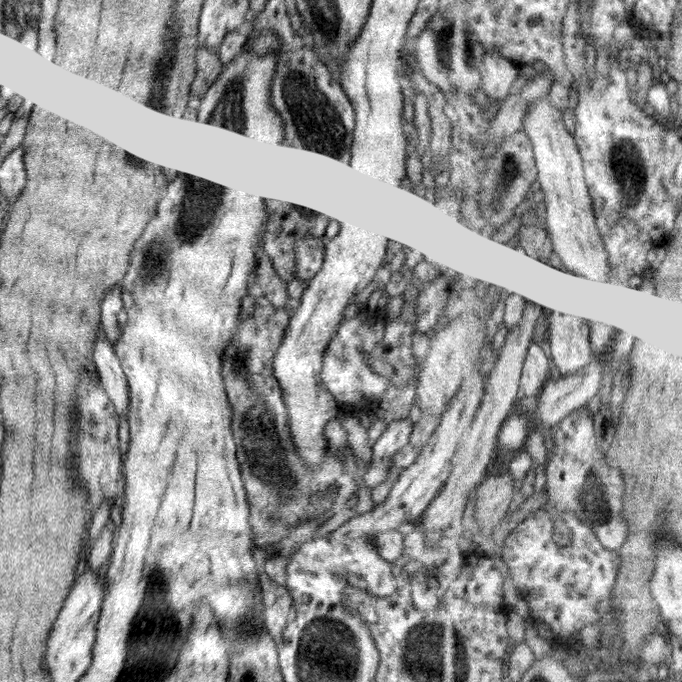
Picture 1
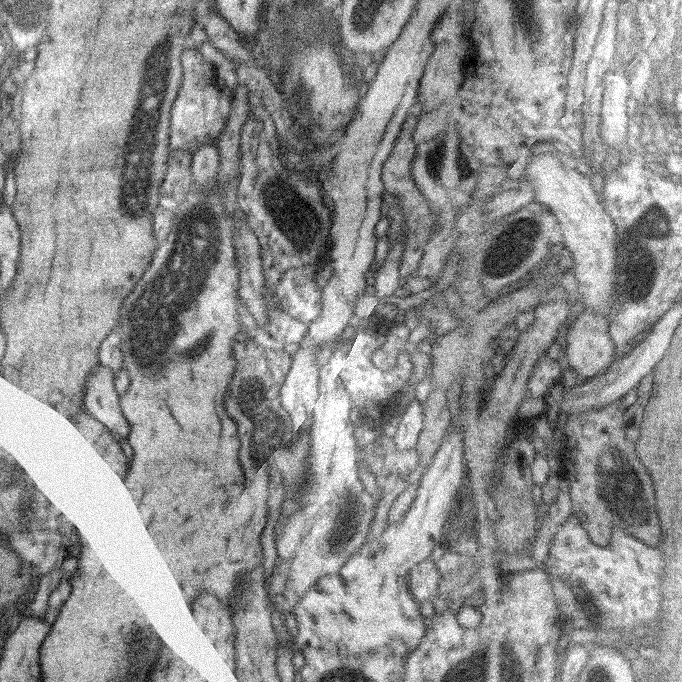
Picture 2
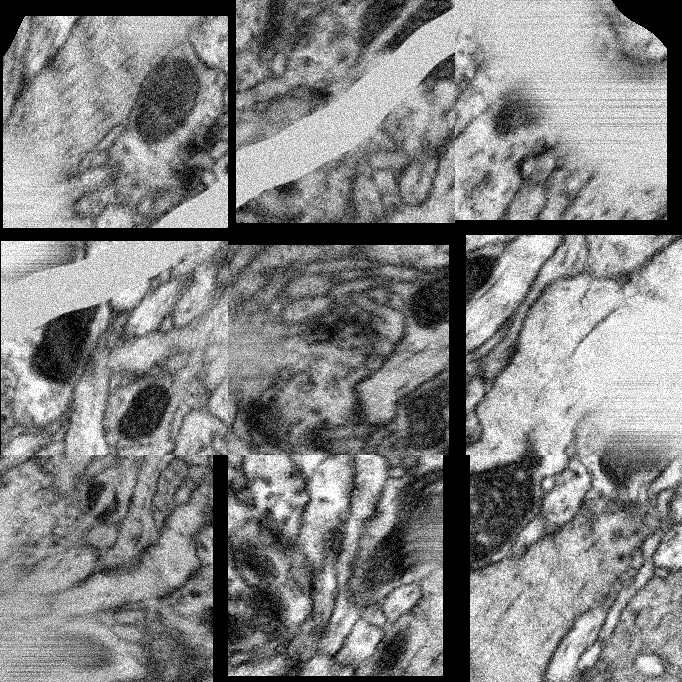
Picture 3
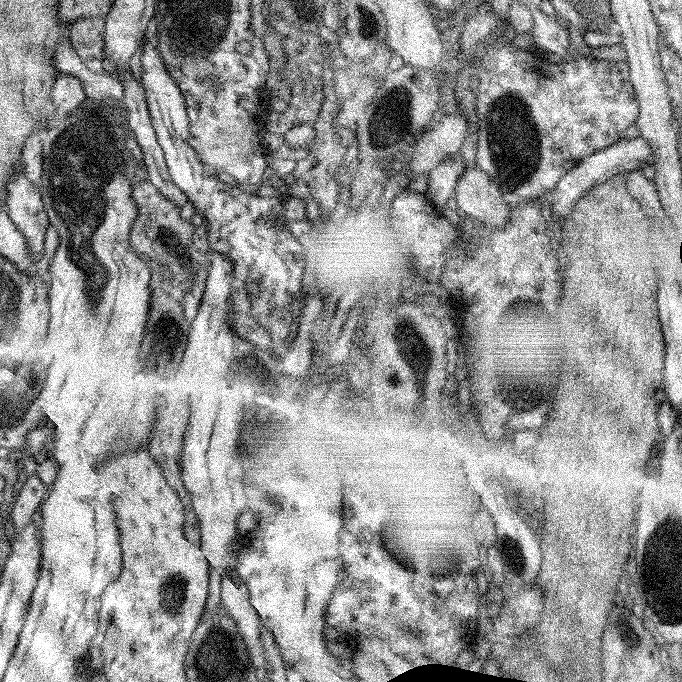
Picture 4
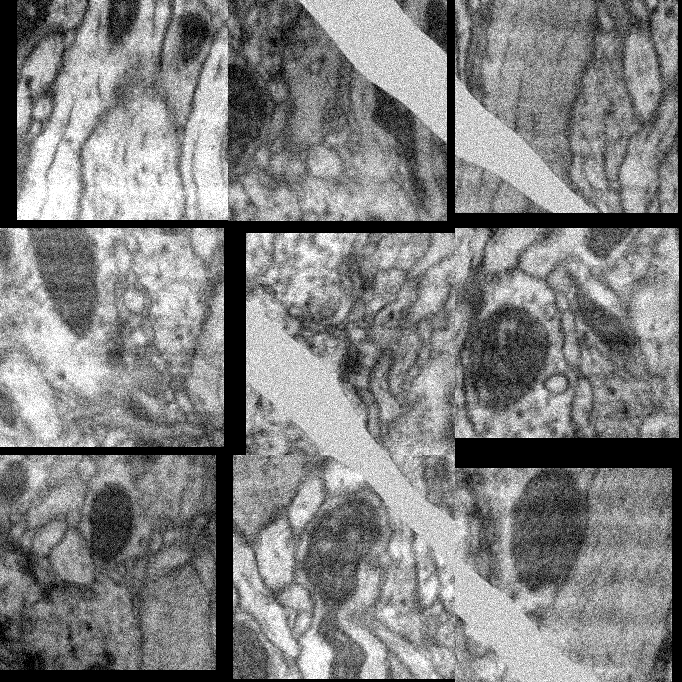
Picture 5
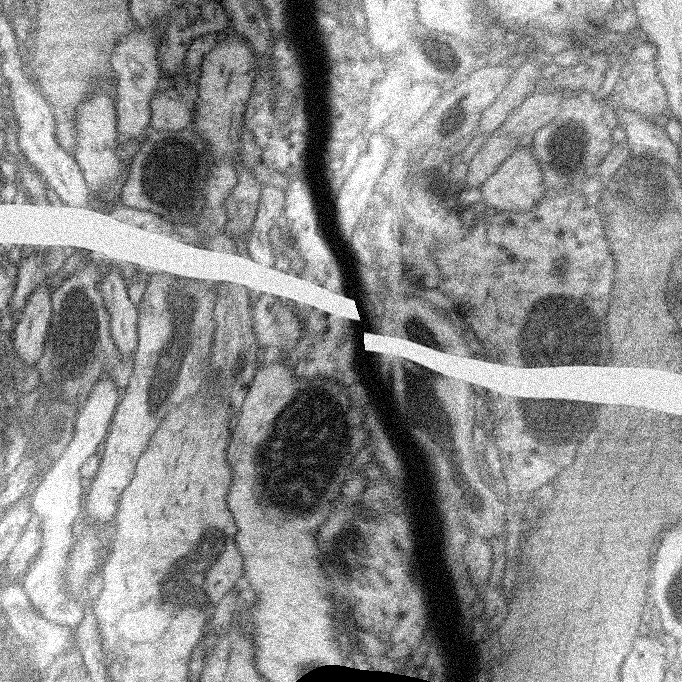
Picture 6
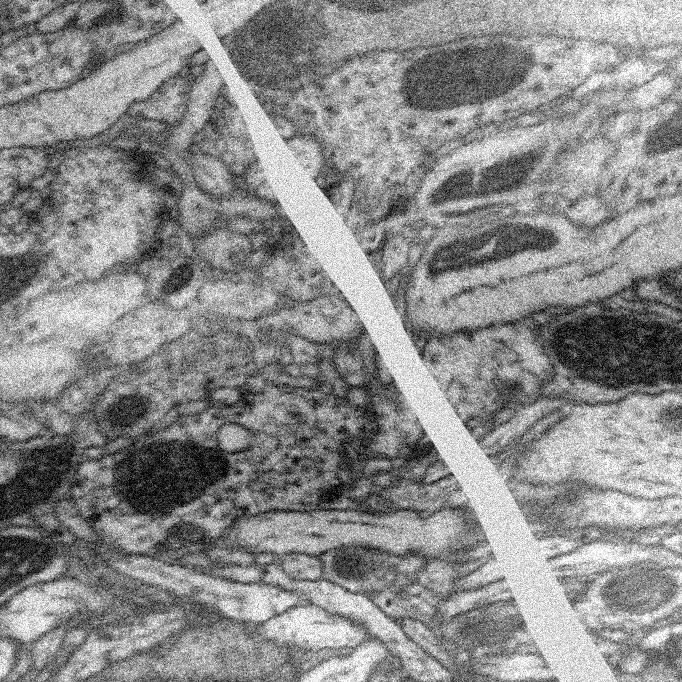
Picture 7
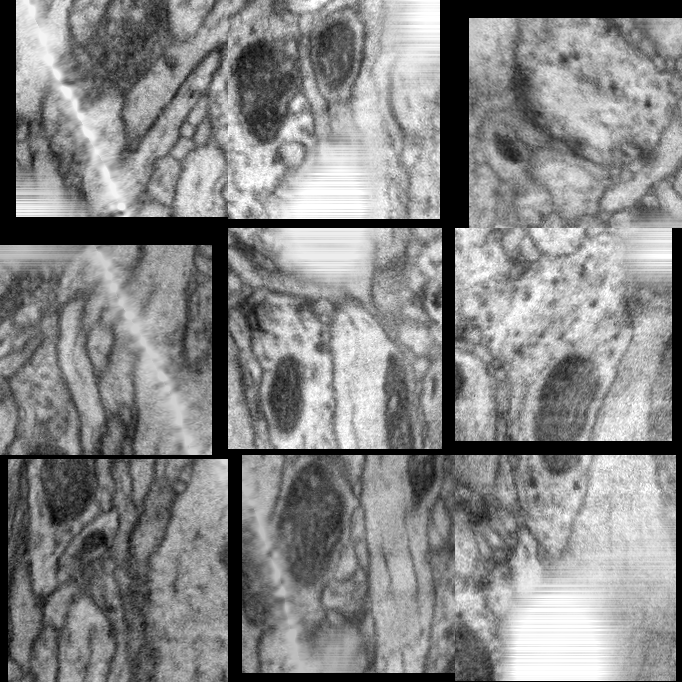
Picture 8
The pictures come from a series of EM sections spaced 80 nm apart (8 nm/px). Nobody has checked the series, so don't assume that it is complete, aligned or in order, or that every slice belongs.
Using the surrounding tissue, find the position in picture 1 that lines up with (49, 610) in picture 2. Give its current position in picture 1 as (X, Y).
(90, 580)

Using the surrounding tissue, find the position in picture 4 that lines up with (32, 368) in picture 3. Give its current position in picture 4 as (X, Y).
(527, 90)

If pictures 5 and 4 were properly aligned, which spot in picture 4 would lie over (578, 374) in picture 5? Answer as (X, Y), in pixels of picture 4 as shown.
(265, 37)

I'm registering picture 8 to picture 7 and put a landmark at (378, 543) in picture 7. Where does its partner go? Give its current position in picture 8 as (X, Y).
(149, 285)

